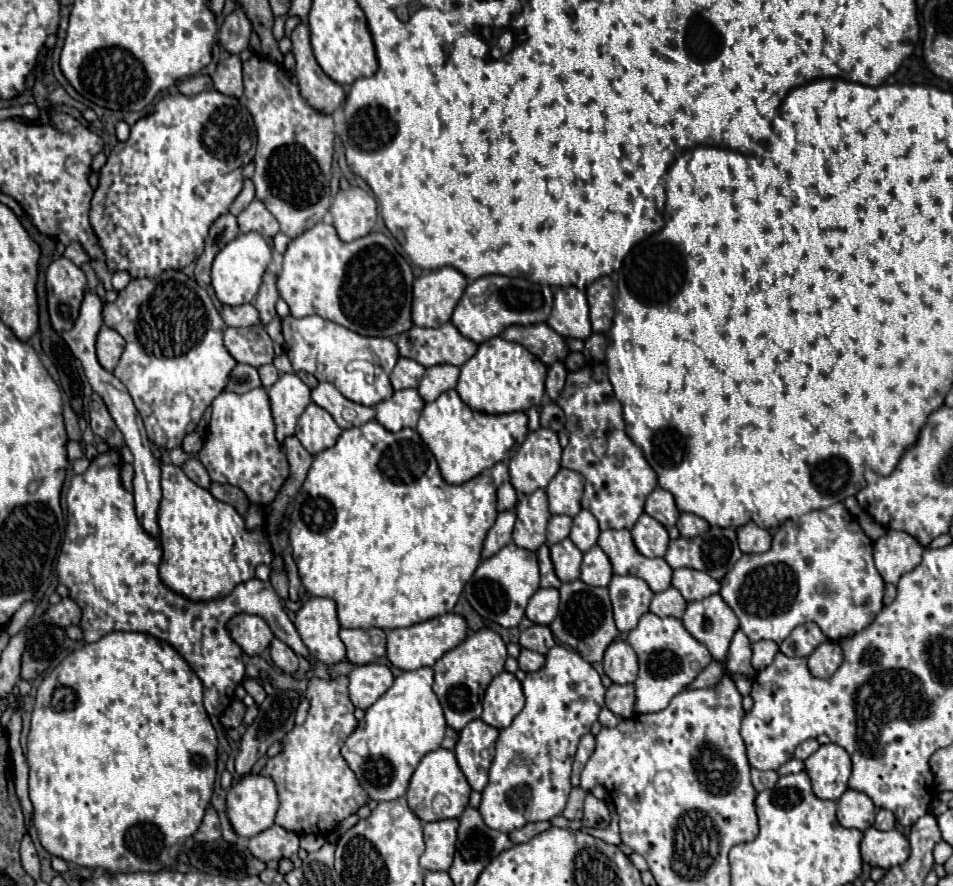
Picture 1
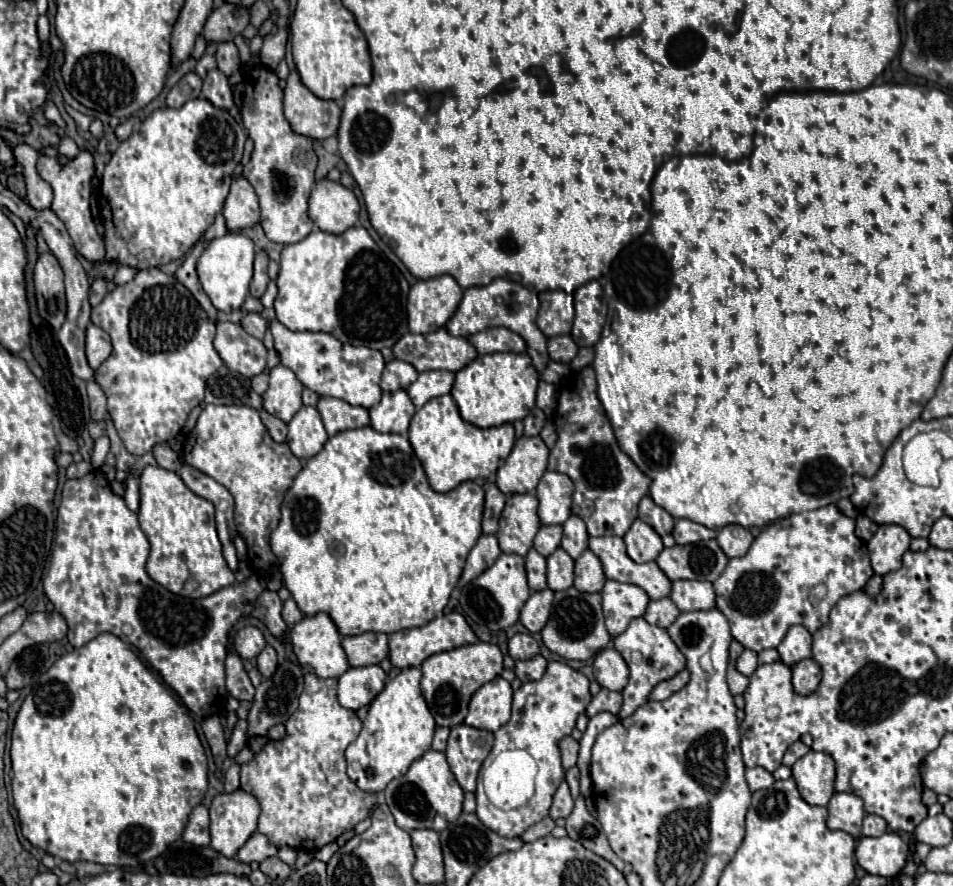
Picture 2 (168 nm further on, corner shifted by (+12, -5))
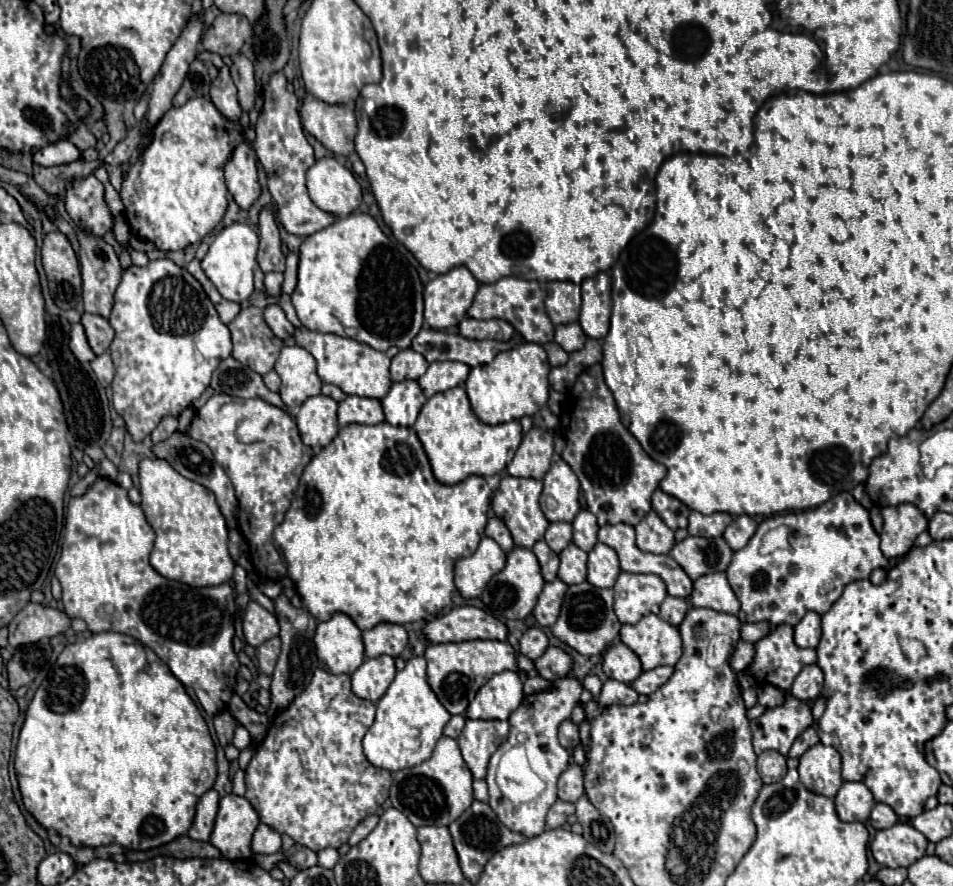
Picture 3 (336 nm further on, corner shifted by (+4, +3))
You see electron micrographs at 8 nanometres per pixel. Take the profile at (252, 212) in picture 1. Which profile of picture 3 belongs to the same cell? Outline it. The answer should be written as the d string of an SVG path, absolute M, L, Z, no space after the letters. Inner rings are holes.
M244 140L232 150L232 156L224 166L224 178L240 208L250 208L252 202L260 196L256 154Z

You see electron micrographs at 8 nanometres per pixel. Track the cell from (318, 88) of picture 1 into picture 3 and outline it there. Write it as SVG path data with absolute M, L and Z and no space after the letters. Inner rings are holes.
M306 94L300 110L302 126L332 154L350 156L358 132L356 114L348 106L332 106Z

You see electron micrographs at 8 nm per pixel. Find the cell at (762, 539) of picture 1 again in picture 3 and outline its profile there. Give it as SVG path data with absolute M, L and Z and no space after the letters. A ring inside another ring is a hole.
M742 514L742 516L736 516L734 522L726 528L724 540L732 550L740 550L746 546L748 538L752 538L754 532L756 532L756 522L750 516Z

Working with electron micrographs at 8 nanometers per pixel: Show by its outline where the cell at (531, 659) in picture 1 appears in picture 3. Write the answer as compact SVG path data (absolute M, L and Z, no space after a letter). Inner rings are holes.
M550 646L534 664L536 664L536 670L540 672L542 678L554 682L554 680L564 678L572 672L574 660L564 650Z

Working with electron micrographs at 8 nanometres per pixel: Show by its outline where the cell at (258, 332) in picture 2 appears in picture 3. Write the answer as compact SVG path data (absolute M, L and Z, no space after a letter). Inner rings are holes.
M268 304L266 310L264 310L264 318L266 318L266 324L272 328L272 332L278 338L286 340L286 338L290 338L294 334L294 326L288 322L284 310L278 304Z

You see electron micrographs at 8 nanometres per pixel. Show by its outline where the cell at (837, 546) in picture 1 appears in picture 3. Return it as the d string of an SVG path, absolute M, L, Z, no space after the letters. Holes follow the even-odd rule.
M840 492L832 496L824 506L816 506L812 510L802 510L802 512L788 512L788 514L776 514L770 518L764 518L762 524L758 526L756 534L748 540L748 544L732 554L732 562L726 570L728 582L732 590L736 592L742 608L740 608L740 622L772 622L772 628L780 624L790 624L796 626L806 612L814 610L818 614L826 614L830 606L840 598L842 590L846 584L856 582L856 580L866 580L874 568L886 568L888 558L880 550L880 536L872 528L868 510L862 508L850 492ZM776 526L790 526L792 528L792 540L794 540L794 550L776 550L768 556L758 554L758 546L762 536Z

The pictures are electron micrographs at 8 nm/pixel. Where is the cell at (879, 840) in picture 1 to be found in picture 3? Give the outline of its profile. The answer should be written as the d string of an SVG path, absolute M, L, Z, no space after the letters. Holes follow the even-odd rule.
M894 824L892 828L880 830L872 844L870 850L876 858L878 864L888 866L888 868L898 868L898 866L910 866L918 858L926 854L928 840L924 834L920 834L912 824Z

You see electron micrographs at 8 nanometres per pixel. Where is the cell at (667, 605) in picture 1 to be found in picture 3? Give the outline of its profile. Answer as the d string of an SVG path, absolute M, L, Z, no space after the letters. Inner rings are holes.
M668 596L664 604L660 606L660 618L676 628L680 626L686 612L688 612L688 602L682 598L674 598L674 596Z

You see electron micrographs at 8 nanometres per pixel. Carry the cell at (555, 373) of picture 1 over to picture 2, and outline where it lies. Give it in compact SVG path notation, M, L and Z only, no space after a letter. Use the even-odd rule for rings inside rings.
M498 278L498 280L494 280L488 286L472 286L472 288L466 288L460 306L456 308L454 316L446 324L446 330L452 336L468 338L468 336L472 336L476 332L482 332L488 326L504 326L504 328L510 328L512 332L520 334L526 340L528 356L532 358L534 368L542 374L546 370L546 364L550 362L550 358L548 358L548 352L546 352L546 338L544 338L544 334L540 334L540 330L536 326L536 314L538 314L538 296L534 292L530 292L524 286L520 286L518 282Z

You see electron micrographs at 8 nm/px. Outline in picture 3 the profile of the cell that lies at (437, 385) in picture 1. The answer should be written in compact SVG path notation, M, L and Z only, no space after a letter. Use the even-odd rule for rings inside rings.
M432 362L426 374L418 378L418 384L424 390L426 398L430 398L448 388L462 386L468 378L468 372L470 372L470 366L464 362Z

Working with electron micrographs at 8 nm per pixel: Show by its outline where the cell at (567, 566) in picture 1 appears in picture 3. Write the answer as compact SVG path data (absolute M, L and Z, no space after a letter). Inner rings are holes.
M568 544L568 548L564 548L560 552L560 570L558 570L558 578L564 580L566 584L580 584L586 580L586 560L588 554L584 550L580 550L576 544Z

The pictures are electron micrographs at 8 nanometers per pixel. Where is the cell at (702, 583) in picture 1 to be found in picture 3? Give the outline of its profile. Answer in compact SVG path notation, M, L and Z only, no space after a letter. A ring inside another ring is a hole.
M714 572L714 574L700 576L694 582L694 592L688 600L692 606L712 608L712 610L726 612L726 614L738 614L740 610L740 602L734 590L730 590L726 572Z

